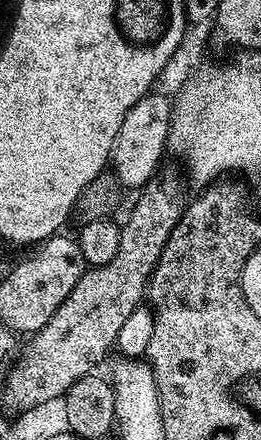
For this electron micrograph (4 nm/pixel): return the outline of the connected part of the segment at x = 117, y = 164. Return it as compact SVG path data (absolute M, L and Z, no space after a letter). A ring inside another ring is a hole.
M149 93L141 97L128 111L120 131L116 135L112 154L112 172L118 178L123 190L141 190L142 186L155 180L162 153L167 152L167 131L170 129L170 117L173 113L171 102L162 95ZM114 165L114 166L113 166Z

